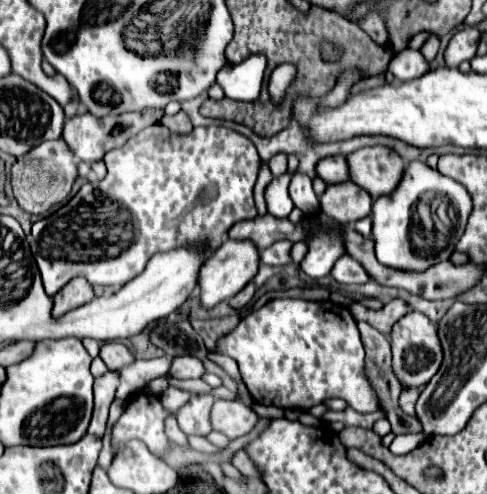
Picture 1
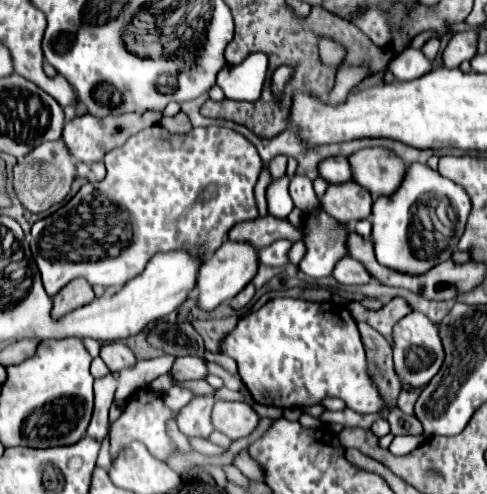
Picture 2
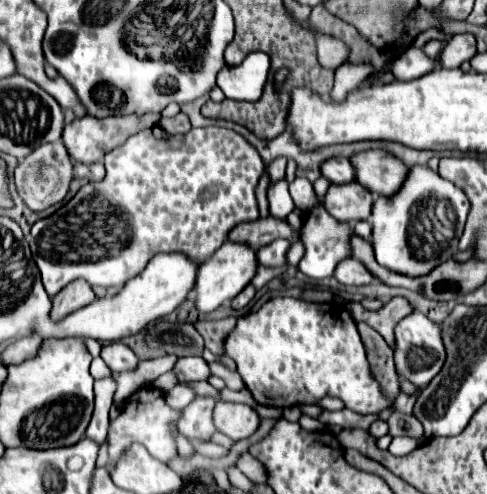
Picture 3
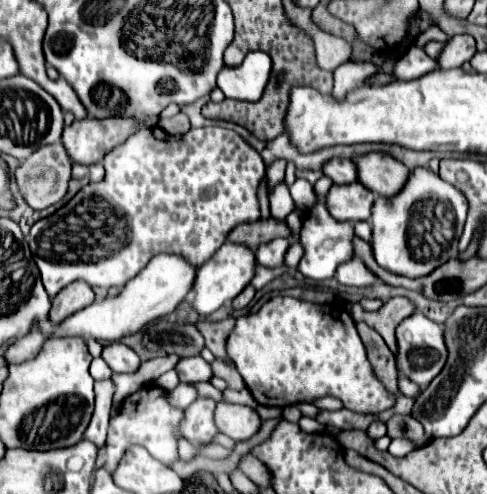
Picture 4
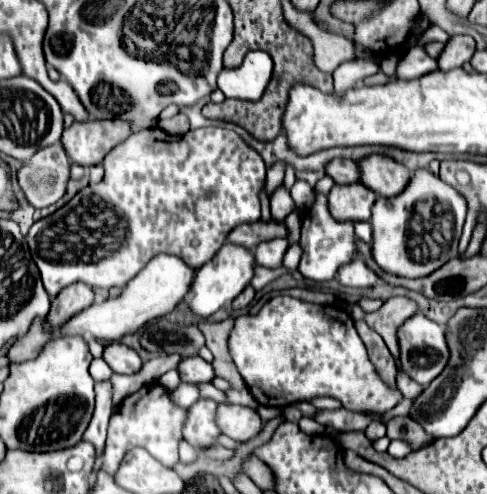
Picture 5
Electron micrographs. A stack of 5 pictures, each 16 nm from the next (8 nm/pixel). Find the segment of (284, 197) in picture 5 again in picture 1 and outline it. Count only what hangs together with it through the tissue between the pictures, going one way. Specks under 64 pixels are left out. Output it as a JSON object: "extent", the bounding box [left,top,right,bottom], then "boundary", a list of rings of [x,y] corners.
{"extent":[266,174,294,218],"boundary":[[[282,174],[280,178],[274,178],[266,188],[268,212],[276,218],[288,218],[288,214],[294,208],[292,198],[288,194],[288,184],[290,184],[290,174]]]}

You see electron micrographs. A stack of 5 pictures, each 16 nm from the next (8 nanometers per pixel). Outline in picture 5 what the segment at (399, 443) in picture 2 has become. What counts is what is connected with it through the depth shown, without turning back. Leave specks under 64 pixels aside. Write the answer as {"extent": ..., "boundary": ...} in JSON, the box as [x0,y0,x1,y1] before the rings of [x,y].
{"extent":[388,440,410,458],"boundary":[[[392,440],[390,446],[388,446],[388,454],[392,458],[404,458],[406,454],[410,454],[410,446],[406,442],[398,442],[398,440]]]}

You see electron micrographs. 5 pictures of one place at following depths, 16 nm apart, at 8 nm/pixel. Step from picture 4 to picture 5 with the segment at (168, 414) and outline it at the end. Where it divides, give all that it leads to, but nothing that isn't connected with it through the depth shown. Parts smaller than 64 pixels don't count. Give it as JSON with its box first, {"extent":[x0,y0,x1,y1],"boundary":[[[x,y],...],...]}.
{"extent":[102,382,188,476],"boundary":[[[158,382],[142,386],[138,392],[130,394],[110,418],[102,470],[114,476],[120,468],[120,460],[124,460],[124,456],[132,448],[146,448],[158,462],[162,462],[168,468],[174,468],[180,462],[178,444],[182,442],[182,426],[186,418],[188,408],[182,408],[172,402],[172,390]]]}

